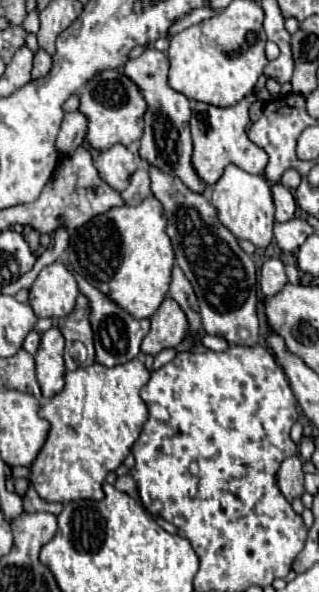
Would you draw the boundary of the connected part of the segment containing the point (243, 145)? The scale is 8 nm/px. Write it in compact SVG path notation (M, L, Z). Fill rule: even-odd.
M261 75L253 93L233 107L213 107L207 103L193 103L193 113L191 113L191 133L193 133L193 145L195 145L193 167L209 187L219 181L219 177L223 175L223 169L229 163L235 163L247 173L263 173L267 165L267 153L263 153L263 149L259 149L253 141L249 141L245 127L249 123L249 107L257 101L257 93L265 85L265 81L267 77Z

